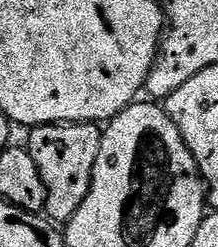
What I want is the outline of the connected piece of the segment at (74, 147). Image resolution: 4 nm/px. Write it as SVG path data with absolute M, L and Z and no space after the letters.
M47 123L29 132L28 150L46 190L45 214L55 224L65 225L84 203L92 185L96 157L100 153L103 128L96 123Z

